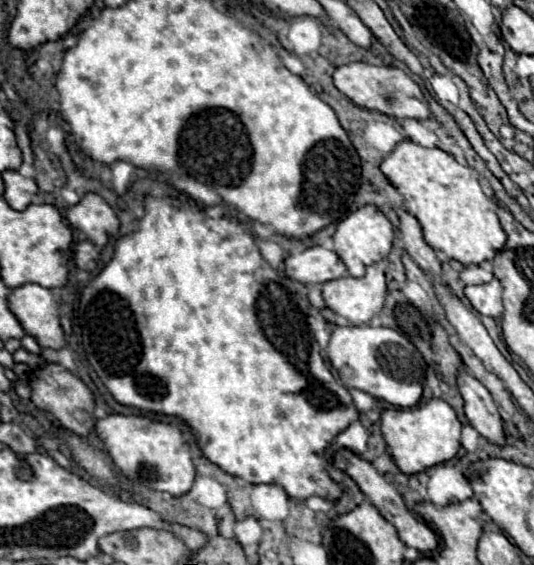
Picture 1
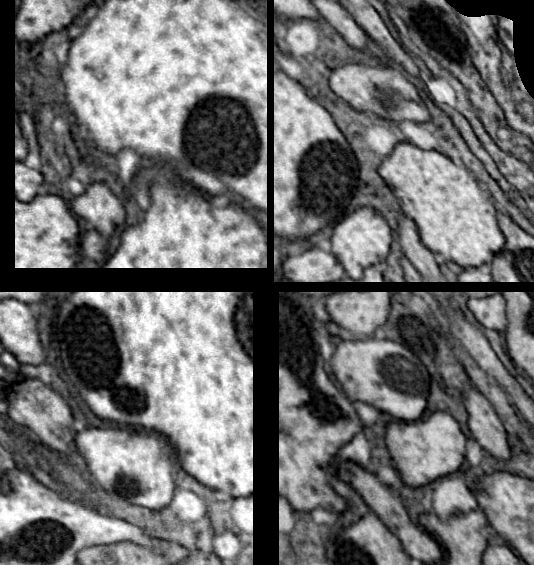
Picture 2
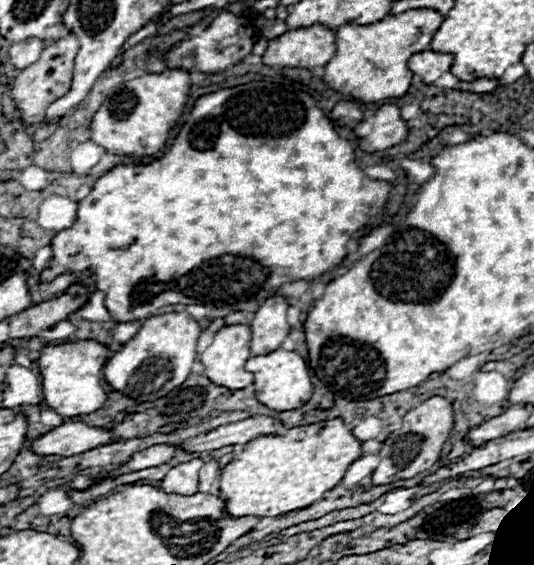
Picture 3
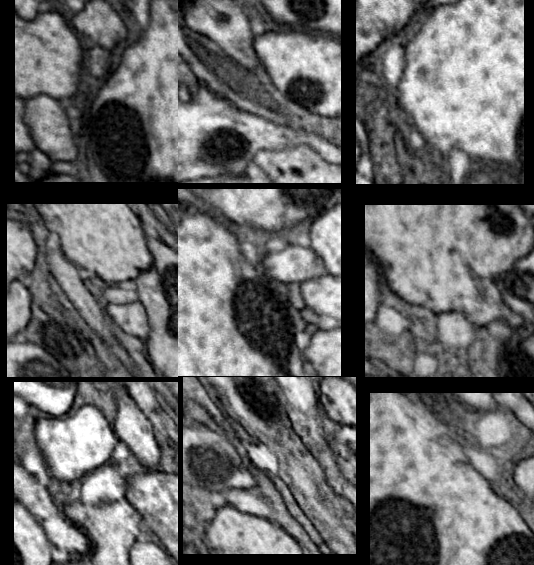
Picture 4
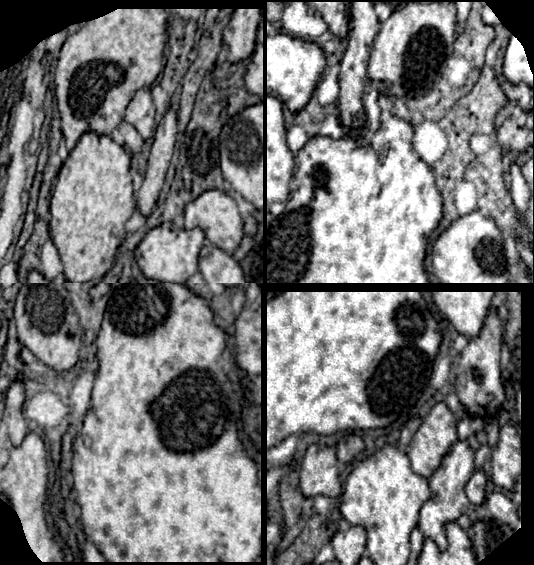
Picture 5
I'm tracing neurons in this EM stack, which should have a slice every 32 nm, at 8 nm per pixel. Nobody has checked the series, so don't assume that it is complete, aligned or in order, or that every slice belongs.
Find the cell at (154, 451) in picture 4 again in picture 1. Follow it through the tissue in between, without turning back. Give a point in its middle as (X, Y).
(481, 411)

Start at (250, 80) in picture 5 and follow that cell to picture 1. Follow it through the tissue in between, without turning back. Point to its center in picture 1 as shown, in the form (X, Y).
(418, 438)

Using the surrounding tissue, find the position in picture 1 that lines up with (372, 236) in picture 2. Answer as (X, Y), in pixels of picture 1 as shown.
(375, 233)

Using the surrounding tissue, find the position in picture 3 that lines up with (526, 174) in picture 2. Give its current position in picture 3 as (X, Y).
(291, 556)

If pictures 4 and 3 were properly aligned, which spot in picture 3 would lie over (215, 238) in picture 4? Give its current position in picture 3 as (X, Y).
(320, 261)

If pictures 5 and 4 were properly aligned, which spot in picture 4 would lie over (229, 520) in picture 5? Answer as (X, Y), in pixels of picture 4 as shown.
(448, 99)

